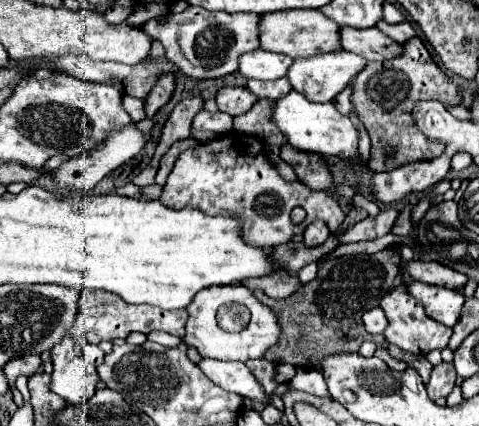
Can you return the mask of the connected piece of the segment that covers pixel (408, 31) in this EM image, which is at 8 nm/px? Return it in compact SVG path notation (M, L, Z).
M379 22L377 28L383 30L387 36L393 36L393 40L397 40L399 44L405 44L407 40L411 40L413 36L417 36L417 32L413 30L413 26L411 26L409 22L403 22L403 24L399 24L399 26L389 26L389 24Z

